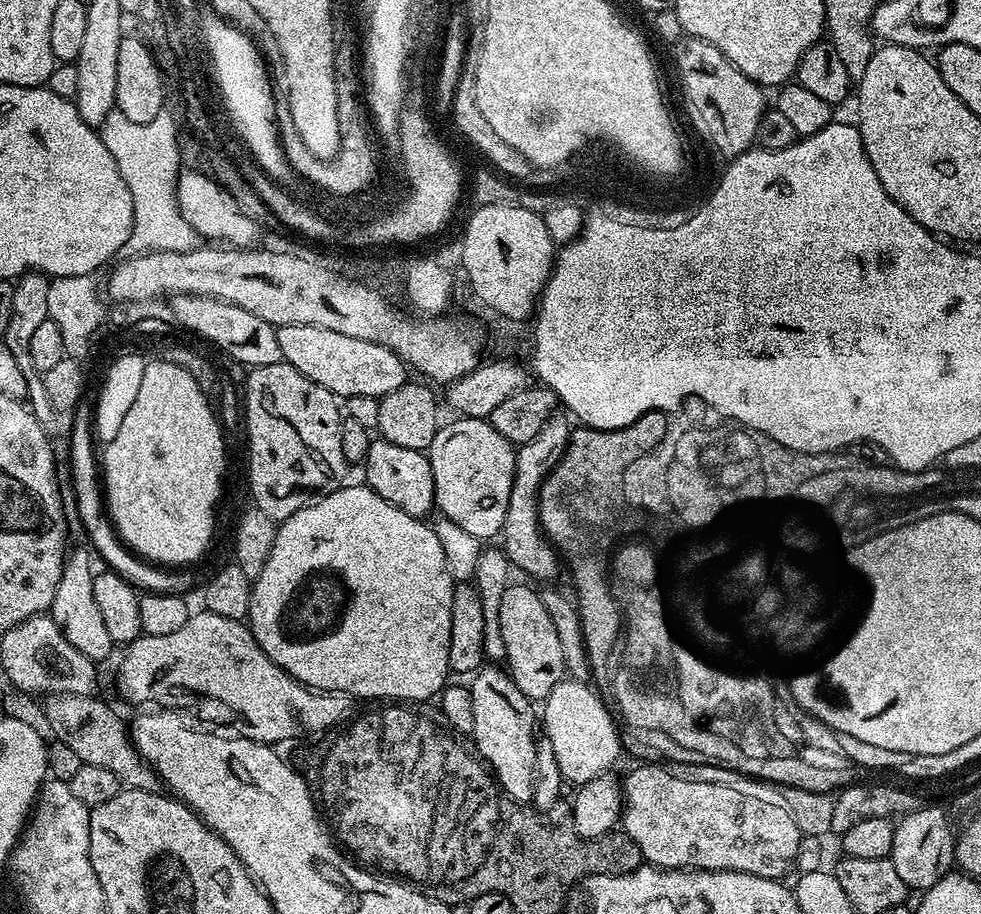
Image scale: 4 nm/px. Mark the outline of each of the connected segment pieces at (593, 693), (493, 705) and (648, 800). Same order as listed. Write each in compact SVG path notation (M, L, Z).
M565 678L550 692L542 706L542 728L551 742L561 776L574 786L607 775L622 752L613 715L600 694L585 681Z
M481 667L471 680L470 691L474 702L474 730L471 739L504 795L519 804L527 805L534 794L536 781L537 709L536 712L532 709L535 708L533 701L528 700L522 690L518 690L511 675L503 667Z
M641 763L622 782L622 830L638 846L641 857L651 867L683 870L701 868L711 872L745 872L758 878L780 880L796 868L802 833L780 807L750 798L733 787L713 783L686 782L663 763Z

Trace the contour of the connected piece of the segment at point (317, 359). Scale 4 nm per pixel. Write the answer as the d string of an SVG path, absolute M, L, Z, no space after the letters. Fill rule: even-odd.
M282 326L276 328L278 346L284 355L283 363L294 366L306 378L326 386L337 398L366 394L377 398L398 390L406 383L406 365L386 346L350 338L335 330L322 330L322 326Z

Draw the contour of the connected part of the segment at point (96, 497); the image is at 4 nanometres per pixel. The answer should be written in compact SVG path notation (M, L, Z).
M80 420L80 424L70 424L70 434L72 434L72 441L68 444L68 464L72 467L72 473L70 473L70 479L72 482L72 495L74 497L75 505L75 515L80 518L80 524L84 527L84 532L88 535L88 540L90 543L96 547L96 552L99 556L99 559L106 563L109 560L112 560L111 564L107 567L110 569L111 566L116 564L115 568L112 571L116 571L117 568L124 568L124 572L128 572L128 581L131 582L137 589L147 590L148 592L175 592L177 594L187 593L187 588L191 586L192 580L188 576L183 576L183 571L180 570L165 570L160 566L153 566L151 563L145 562L139 555L135 555L133 560L128 560L132 552L129 552L127 556L124 554L128 551L126 547L123 552L120 552L120 549L124 547L124 544L119 548L116 548L116 544L112 544L113 536L108 536L108 530L114 526L111 519L106 515L106 496L102 491L102 472L98 467L98 452L92 449L92 442L94 443L93 435L93 421L89 421L87 424L84 424L84 420Z

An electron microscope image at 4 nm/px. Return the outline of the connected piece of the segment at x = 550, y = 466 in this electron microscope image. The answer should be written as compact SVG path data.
M556 410L549 415L548 421L542 426L542 430L538 430L538 434L534 434L534 438L530 438L530 442L519 445L516 448L516 465L514 466L514 486L510 486L510 506L506 506L506 518L504 524L500 527L499 539L502 543L504 554L508 558L508 563L513 569L521 568L528 576L533 576L536 580L544 580L540 582L552 582L559 572L562 572L562 561L552 543L544 536L544 531L540 528L540 519L538 518L538 494L544 479L550 474L550 470L554 470L554 466L558 466L558 462L562 458L562 454L566 450L566 446L572 437L573 421L569 419L563 411Z

